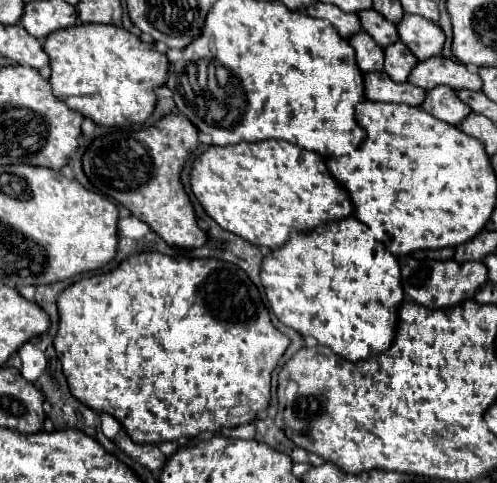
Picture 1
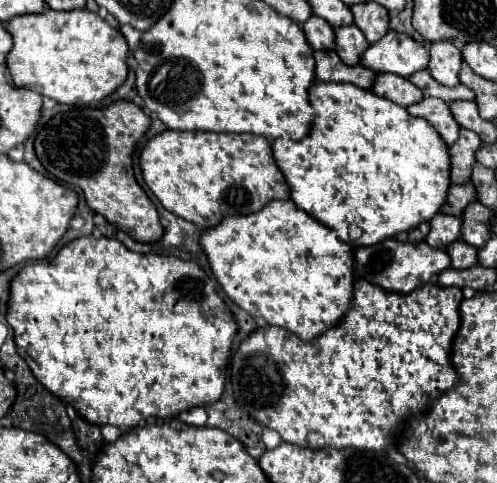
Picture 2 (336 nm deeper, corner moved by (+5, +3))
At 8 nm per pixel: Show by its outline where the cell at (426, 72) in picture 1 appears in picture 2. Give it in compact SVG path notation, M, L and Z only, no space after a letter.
M389 31L381 43L371 45L363 57L361 65L377 73L395 73L401 77L411 77L417 71L429 69L429 51L423 43L397 31Z

